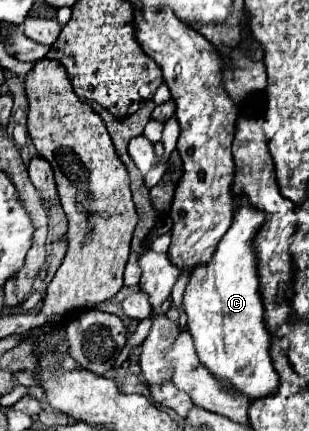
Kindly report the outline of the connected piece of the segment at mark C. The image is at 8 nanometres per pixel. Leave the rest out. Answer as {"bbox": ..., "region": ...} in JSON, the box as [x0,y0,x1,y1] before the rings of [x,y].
{"bbox":[182,195,280,401],"region":[[[240,195],[230,229],[216,245],[210,261],[192,269],[182,297],[182,309],[188,325],[186,331],[194,339],[200,365],[206,367],[222,385],[246,395],[250,401],[274,395],[280,385],[270,357],[272,337],[264,325],[258,257],[254,249],[254,237],[262,223],[264,211],[258,211],[248,197]]]}

